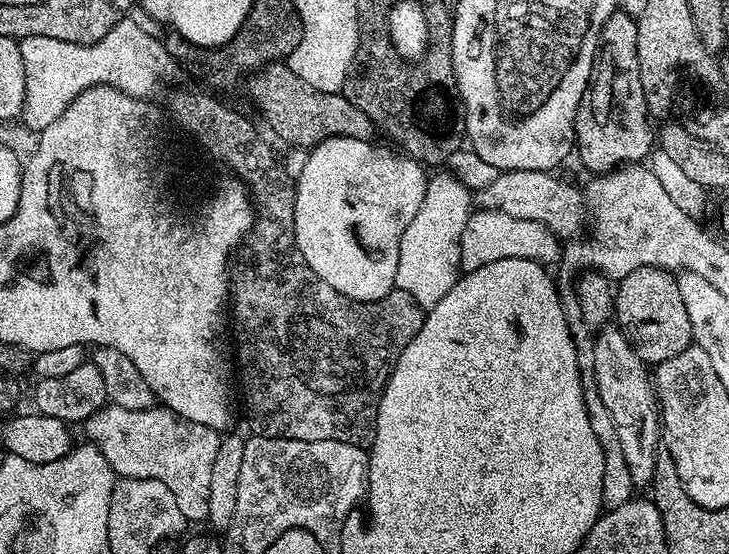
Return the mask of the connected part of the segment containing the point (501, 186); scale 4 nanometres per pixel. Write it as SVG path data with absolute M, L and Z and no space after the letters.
M514 170L513 172L500 172L484 189L474 196L477 209L489 208L502 214L510 214L510 218L526 218L539 224L545 224L561 241L568 242L579 237L580 232L586 228L586 205L584 193L579 187L559 180L552 172L539 172L538 170Z

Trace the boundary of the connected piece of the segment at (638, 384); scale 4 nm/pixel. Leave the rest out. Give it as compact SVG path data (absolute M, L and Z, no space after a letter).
M618 326L599 329L595 338L594 378L598 394L602 394L602 403L606 410L610 410L610 418L614 418L618 442L622 442L626 466L630 466L630 478L638 486L651 485L652 479L656 477L656 452L662 446L662 421L649 365L638 358L635 348Z

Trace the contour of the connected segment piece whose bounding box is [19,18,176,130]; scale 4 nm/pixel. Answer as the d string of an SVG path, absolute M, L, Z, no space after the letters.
M122 18L98 42L75 44L58 42L58 38L26 36L19 41L24 73L26 74L26 94L22 121L28 128L42 130L54 122L86 90L95 84L109 84L111 88L121 88L129 96L147 97L148 91L156 87L160 80L172 84L176 80L176 60L132 18Z

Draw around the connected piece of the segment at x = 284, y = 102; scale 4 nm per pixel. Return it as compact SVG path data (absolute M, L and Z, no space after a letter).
M287 63L267 64L259 72L251 73L246 83L248 83L248 92L252 95L252 100L256 103L261 118L272 127L272 132L278 139L285 140L285 145L311 150L326 138L341 136L342 138L372 140L377 135L376 127L370 122L370 118L366 118L366 114L362 114L362 110L358 110L354 102L347 100L340 92L314 90L314 86L302 82L302 78L298 78L298 74L294 74L294 70L290 70Z

